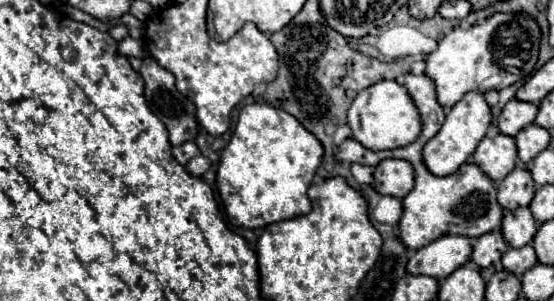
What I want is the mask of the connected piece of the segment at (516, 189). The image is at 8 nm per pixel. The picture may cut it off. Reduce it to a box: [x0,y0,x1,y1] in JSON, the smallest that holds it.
[497,166,535,210]

